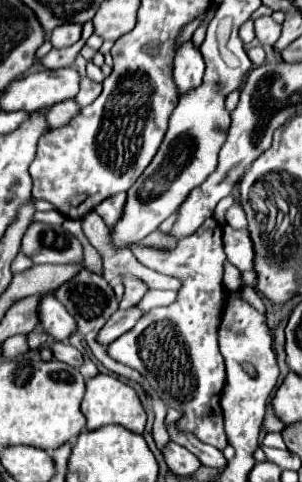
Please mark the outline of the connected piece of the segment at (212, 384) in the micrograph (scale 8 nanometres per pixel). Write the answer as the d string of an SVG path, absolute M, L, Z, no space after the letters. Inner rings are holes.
M209 217L191 237L181 239L171 251L157 251L141 245L133 245L131 251L145 267L179 279L181 289L175 303L147 311L143 319L131 331L115 339L107 351L115 361L139 371L165 407L173 407L183 413L177 421L177 429L195 433L199 441L223 451L229 441L223 431L221 409L225 365L217 343L227 297L223 287L225 251L221 225Z

